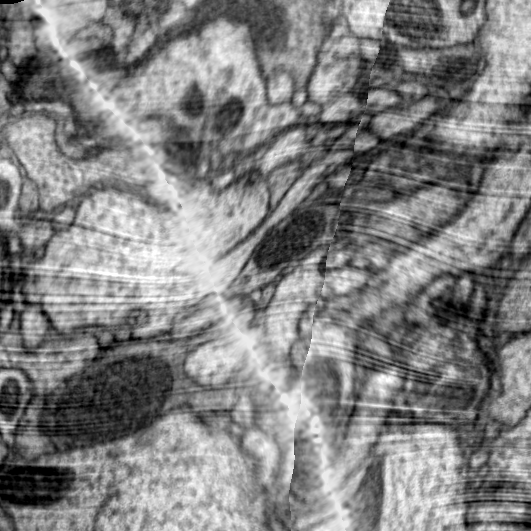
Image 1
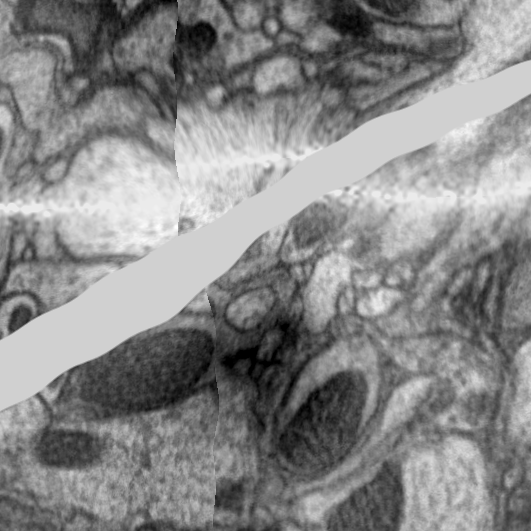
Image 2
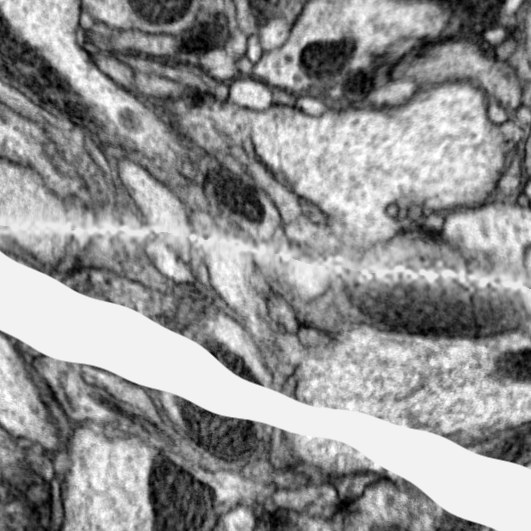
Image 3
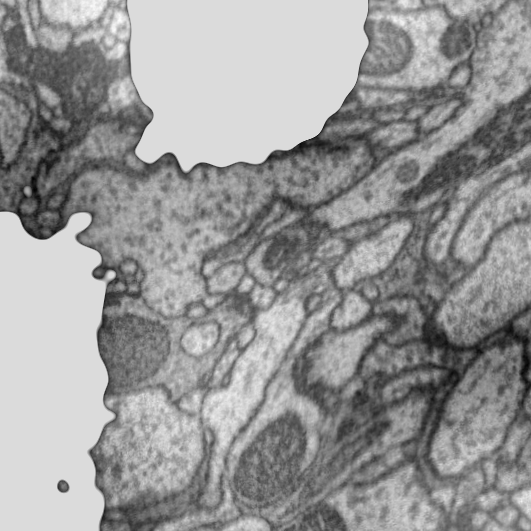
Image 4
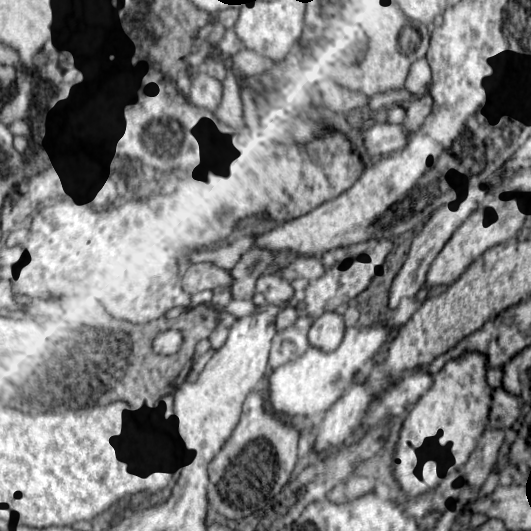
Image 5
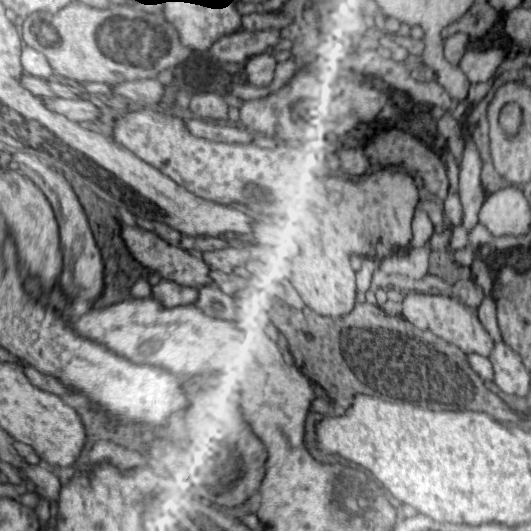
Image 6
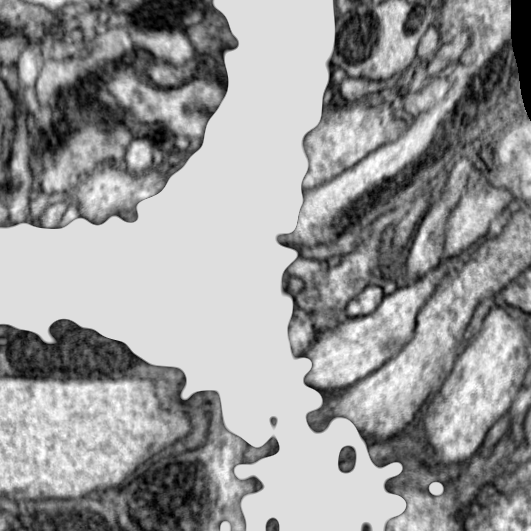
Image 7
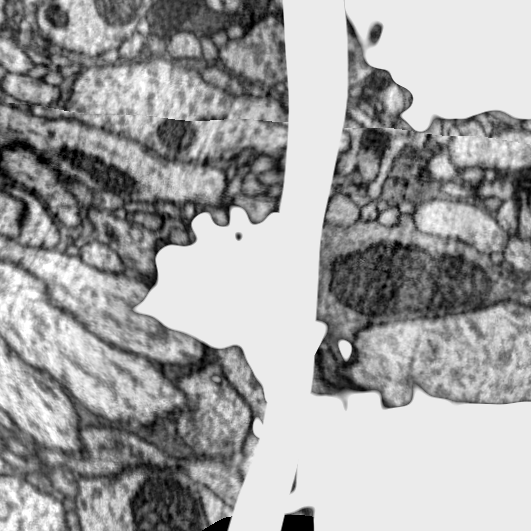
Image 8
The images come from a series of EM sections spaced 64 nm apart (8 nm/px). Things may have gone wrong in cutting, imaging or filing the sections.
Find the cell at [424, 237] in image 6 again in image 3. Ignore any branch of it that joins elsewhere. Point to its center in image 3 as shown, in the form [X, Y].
[511, 132]

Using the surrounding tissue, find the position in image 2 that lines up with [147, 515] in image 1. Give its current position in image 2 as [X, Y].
[173, 487]

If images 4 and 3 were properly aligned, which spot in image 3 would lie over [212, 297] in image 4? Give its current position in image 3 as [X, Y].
[312, 244]

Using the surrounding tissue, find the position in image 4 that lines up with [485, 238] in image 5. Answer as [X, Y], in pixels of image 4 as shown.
[500, 217]

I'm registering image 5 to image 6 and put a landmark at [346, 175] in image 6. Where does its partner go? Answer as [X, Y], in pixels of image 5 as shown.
[110, 209]

